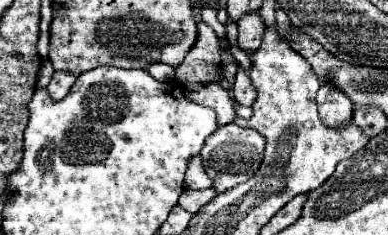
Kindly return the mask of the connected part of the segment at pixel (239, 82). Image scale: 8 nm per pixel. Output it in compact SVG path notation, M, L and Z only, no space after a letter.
M239 69L235 75L235 85L233 85L233 95L235 95L235 103L237 105L253 105L255 101L255 89L251 85L249 73L245 69Z

